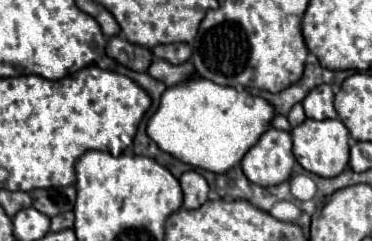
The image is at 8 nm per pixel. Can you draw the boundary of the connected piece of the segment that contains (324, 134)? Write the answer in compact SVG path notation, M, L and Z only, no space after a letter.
M306 119L298 127L292 129L292 141L294 141L294 157L296 161L310 173L316 173L320 177L332 177L340 175L348 167L348 129L340 119L324 119L324 121L314 121Z

